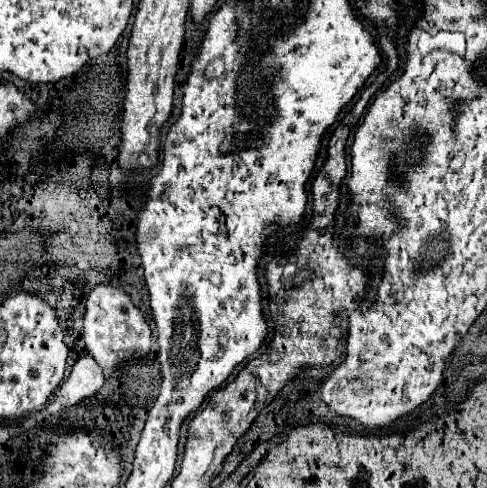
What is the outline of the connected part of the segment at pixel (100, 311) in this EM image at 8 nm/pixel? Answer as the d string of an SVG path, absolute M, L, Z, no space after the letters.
M96 286L86 302L84 342L88 354L98 362L104 376L110 378L134 354L146 356L152 346L152 332L142 312L132 304L130 296L114 286Z

